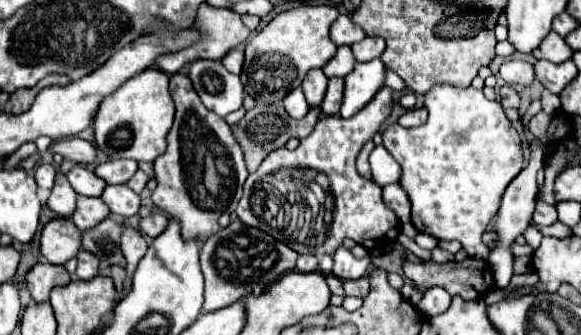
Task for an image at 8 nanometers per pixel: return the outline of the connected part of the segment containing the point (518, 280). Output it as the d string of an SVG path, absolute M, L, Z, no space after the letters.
M529 271L522 275L514 274L511 278L510 284L513 286L533 286L539 281L537 273Z

